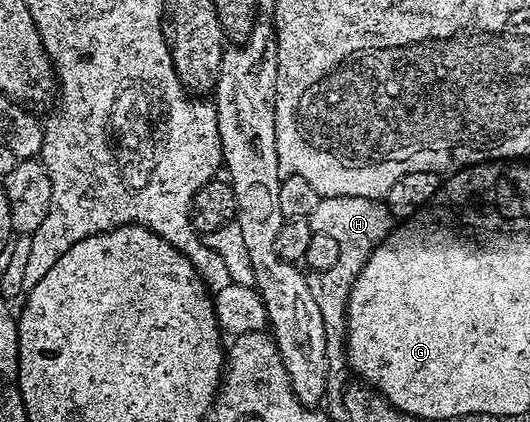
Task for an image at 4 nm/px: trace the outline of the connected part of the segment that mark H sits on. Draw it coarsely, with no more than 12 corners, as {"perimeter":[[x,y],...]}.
{"perimeter":[[326,196],[307,216],[338,242],[312,284],[328,326],[348,323],[350,290],[392,232],[383,199]]}

